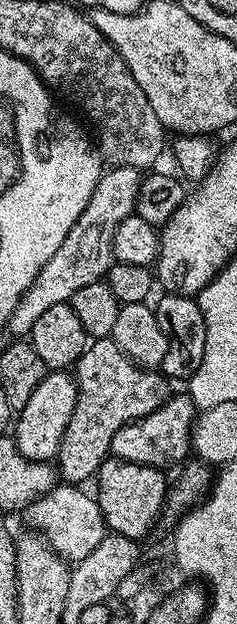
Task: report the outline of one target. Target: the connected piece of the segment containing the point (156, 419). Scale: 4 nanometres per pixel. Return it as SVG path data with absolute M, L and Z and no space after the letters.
M189 395L170 396L158 409L151 411L151 415L131 420L122 429L115 431L109 448L110 454L118 461L152 465L154 469L160 470L176 461L184 462L191 453L194 420L195 406L192 398Z

